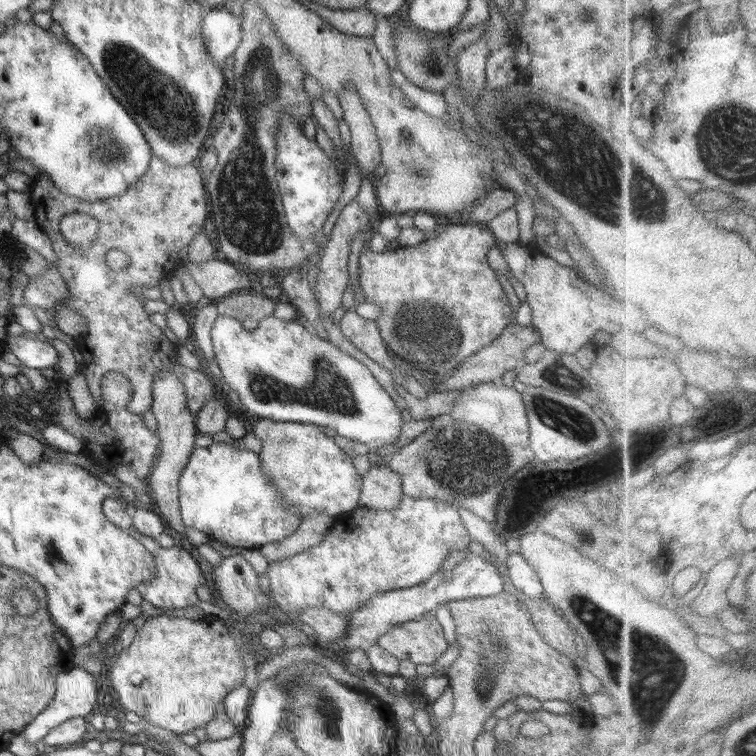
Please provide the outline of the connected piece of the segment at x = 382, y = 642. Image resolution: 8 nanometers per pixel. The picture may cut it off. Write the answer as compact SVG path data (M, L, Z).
M435 612L426 613L416 621L404 622L401 625L390 627L390 630L379 637L377 644L386 652L394 655L396 659L407 659L414 664L433 664L443 656L449 647L448 642L444 639L442 627L436 620Z

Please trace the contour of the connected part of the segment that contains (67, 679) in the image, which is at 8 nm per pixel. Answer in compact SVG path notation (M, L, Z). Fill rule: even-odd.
M74 667L70 671L60 672L60 674L56 676L56 694L50 702L50 705L38 714L31 723L28 723L19 735L22 736L26 742L36 745L48 732L54 730L67 720L90 714L96 706L96 700L98 700L98 690L94 674L82 667Z

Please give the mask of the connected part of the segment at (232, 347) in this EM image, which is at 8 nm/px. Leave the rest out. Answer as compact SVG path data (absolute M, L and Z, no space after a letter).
M218 315L211 334L214 357L223 376L219 384L236 391L250 415L273 422L298 422L328 427L339 436L362 443L370 450L392 445L398 439L407 418L396 407L396 402L366 366L339 350L331 341L326 342L316 332L306 329L302 319L287 321L274 315L267 316L259 320L258 327L251 332L244 329L238 319Z

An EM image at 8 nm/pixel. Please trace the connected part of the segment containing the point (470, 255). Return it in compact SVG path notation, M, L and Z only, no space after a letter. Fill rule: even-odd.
M482 223L448 224L438 235L424 239L418 246L398 246L392 251L374 252L363 248L359 256L359 287L367 302L381 306L376 323L380 336L394 355L405 363L416 362L418 368L436 372L436 378L445 378L468 357L498 338L511 323L510 302L488 264L488 251L499 245L494 234Z

